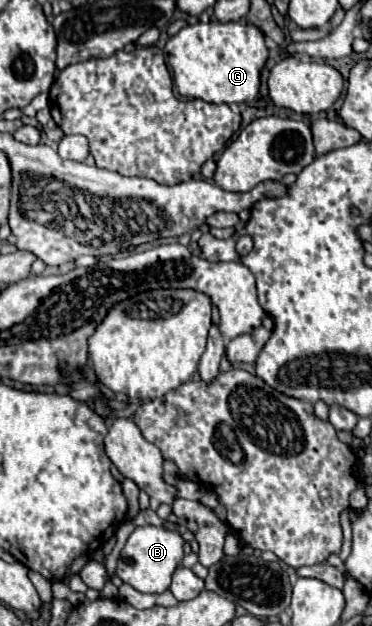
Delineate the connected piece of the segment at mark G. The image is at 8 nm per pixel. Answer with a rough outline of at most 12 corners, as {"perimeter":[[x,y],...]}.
{"perimeter":[[195,23],[165,45],[185,99],[249,103],[269,49],[259,27]]}

